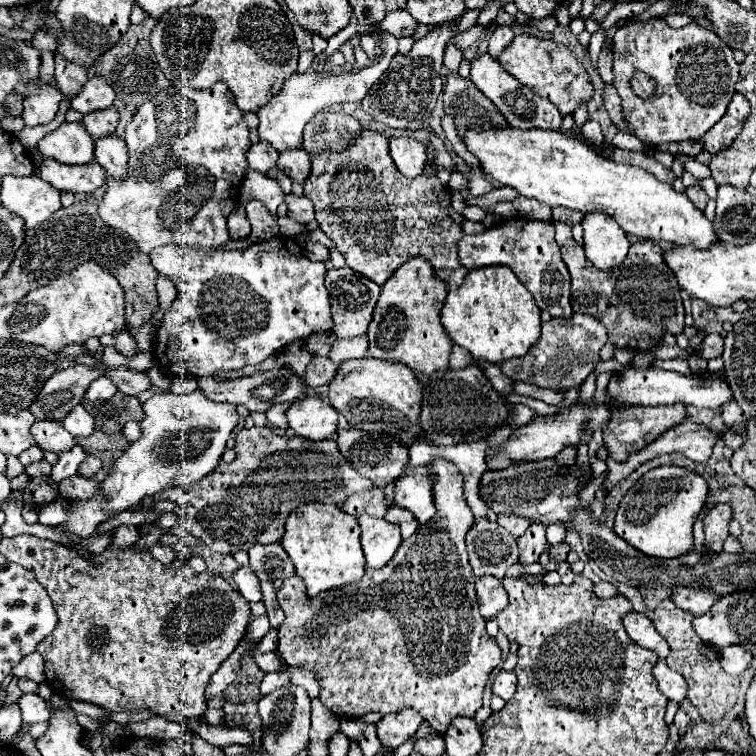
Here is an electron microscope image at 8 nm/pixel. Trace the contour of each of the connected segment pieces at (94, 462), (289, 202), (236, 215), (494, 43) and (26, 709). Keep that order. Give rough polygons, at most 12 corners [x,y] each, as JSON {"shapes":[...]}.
{"shapes":[[[88,454],[78,468],[78,476],[92,478],[102,460]],[[286,194],[287,216],[312,222],[314,210],[306,196]],[[242,206],[228,216],[228,234],[232,240],[250,234],[250,222]],[[496,24],[490,32],[488,52],[498,58],[512,42],[514,28]],[[38,694],[18,700],[22,720],[28,724],[46,722],[50,708]]]}

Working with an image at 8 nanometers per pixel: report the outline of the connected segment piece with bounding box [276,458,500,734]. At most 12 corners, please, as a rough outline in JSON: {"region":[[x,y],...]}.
{"region":[[452,462],[360,582],[284,580],[276,654],[340,718],[443,734],[500,662]]}

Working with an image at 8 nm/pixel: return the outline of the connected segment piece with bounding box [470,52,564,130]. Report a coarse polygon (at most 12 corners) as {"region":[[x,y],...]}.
{"region":[[488,52],[470,80],[514,128],[558,130],[560,110],[510,76]]}

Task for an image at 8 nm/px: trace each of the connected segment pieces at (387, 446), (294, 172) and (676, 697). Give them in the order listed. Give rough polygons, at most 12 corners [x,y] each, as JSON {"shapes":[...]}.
{"shapes":[[[338,430],[340,454],[376,488],[408,466],[388,434]],[[302,148],[278,156],[278,168],[292,182],[310,174],[310,154]],[[658,660],[654,668],[660,690],[668,700],[682,702],[688,682]]]}

